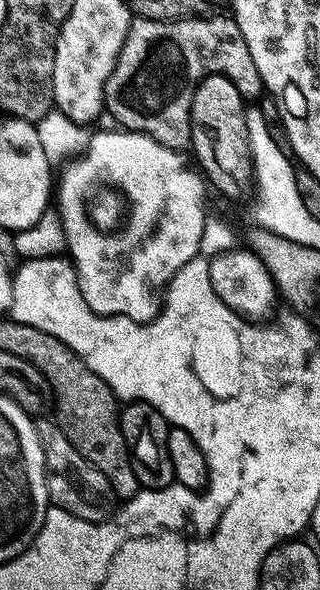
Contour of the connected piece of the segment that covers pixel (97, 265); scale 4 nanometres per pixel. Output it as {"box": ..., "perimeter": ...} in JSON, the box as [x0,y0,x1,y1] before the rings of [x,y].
{"box":[56,128,208,322],"perimeter":[[[126,128],[116,129],[120,130],[106,130],[103,134],[96,135],[91,140],[90,147],[83,152],[82,158],[78,160],[76,158],[65,167],[64,171],[66,172],[62,176],[62,183],[59,186],[57,183],[56,186],[56,209],[63,220],[66,236],[65,249],[68,251],[69,259],[73,262],[75,272],[78,274],[79,288],[88,306],[97,314],[118,315],[130,317],[134,322],[148,322],[158,310],[158,298],[153,295],[154,290],[161,291],[174,274],[180,272],[189,261],[200,254],[202,233],[205,230],[205,222],[208,217],[208,211],[206,211],[208,186],[203,175],[193,165],[190,167],[182,159],[183,155],[179,151],[157,143],[154,138],[150,138],[146,134],[131,133]]]}

